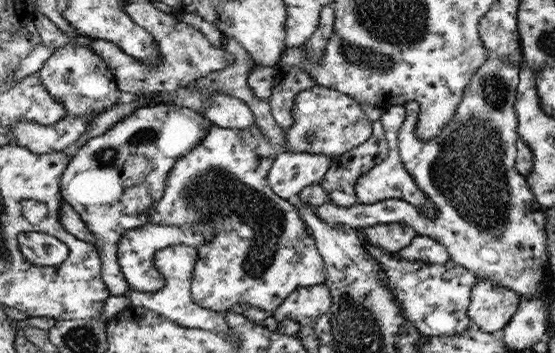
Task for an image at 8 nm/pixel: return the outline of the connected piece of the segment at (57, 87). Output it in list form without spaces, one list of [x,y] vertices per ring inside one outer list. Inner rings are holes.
[[[70,44],[53,50],[52,57],[38,73],[45,87],[59,102],[67,106],[72,116],[89,116],[93,112],[105,112],[115,104],[123,101],[123,94],[117,86],[114,70],[105,58],[91,46]],[[86,78],[94,78],[94,84],[86,88]]]

